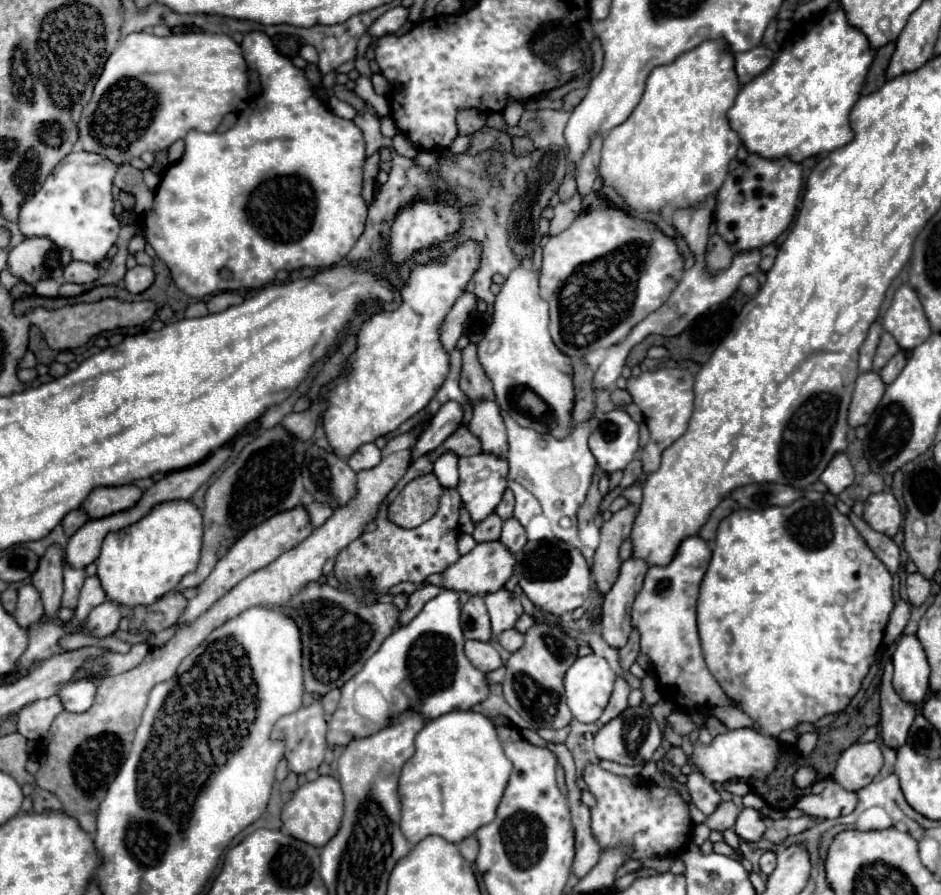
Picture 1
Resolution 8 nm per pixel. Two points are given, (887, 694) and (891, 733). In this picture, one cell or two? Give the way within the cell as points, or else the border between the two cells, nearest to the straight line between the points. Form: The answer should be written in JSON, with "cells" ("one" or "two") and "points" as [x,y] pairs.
{"cells":"one","points":[[886,714]]}

